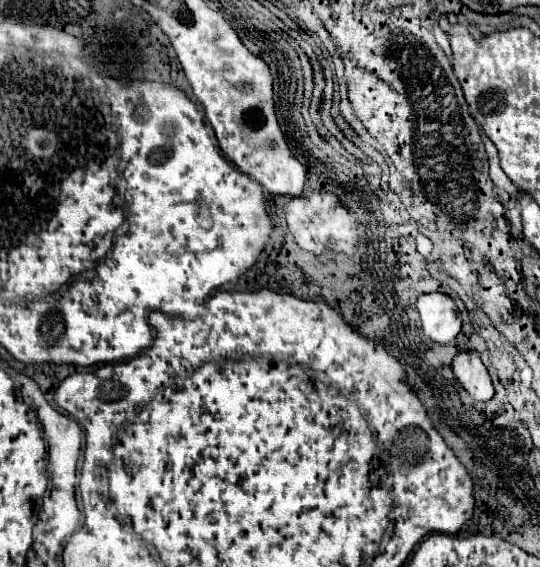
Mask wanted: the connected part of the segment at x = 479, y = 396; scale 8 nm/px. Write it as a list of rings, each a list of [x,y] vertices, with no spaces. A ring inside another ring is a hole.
[[[461,352],[453,360],[453,374],[463,390],[477,402],[489,402],[493,398],[493,384],[491,378],[481,364],[475,352]]]

